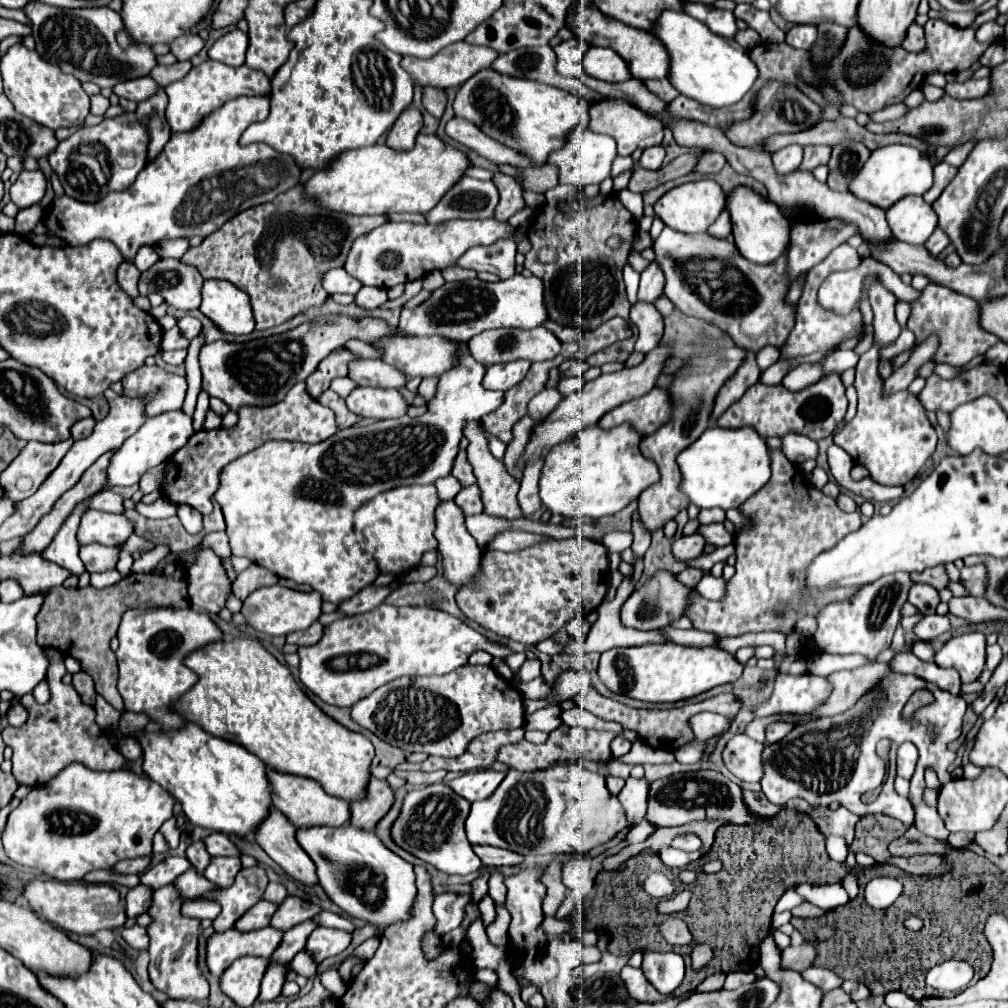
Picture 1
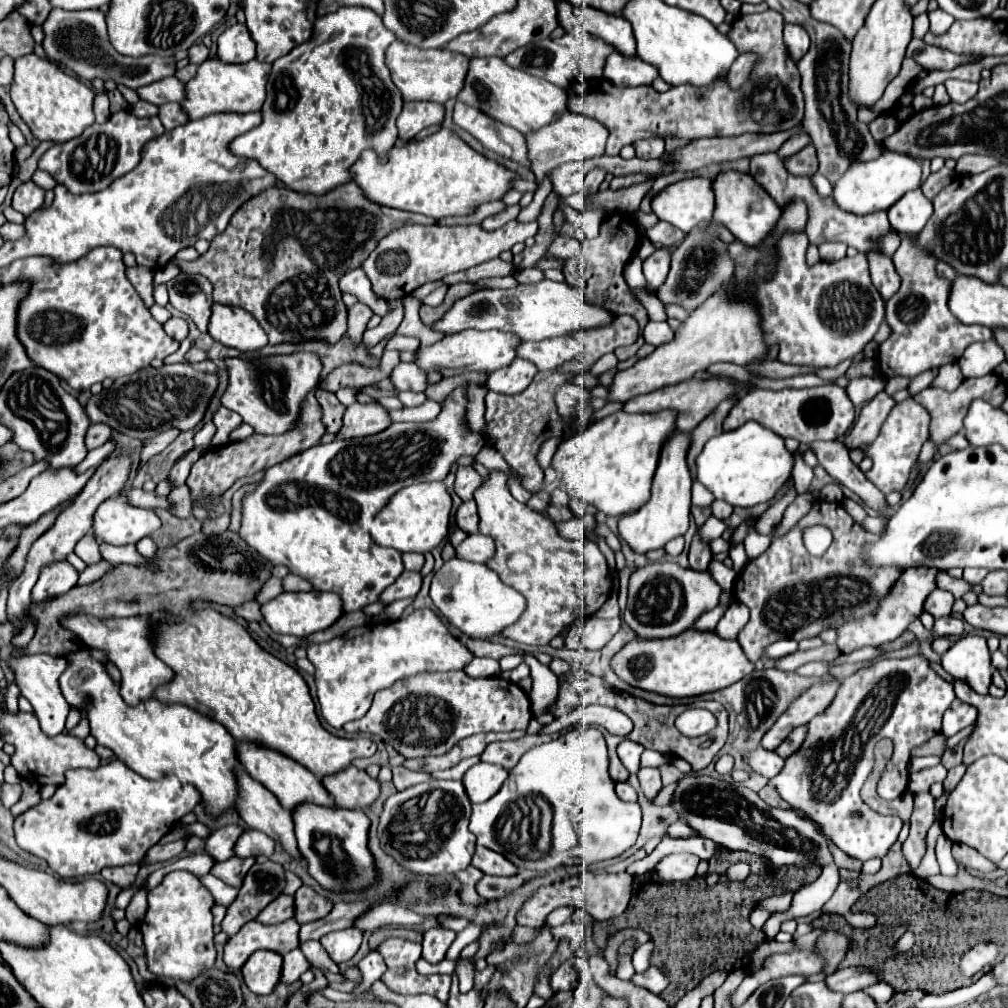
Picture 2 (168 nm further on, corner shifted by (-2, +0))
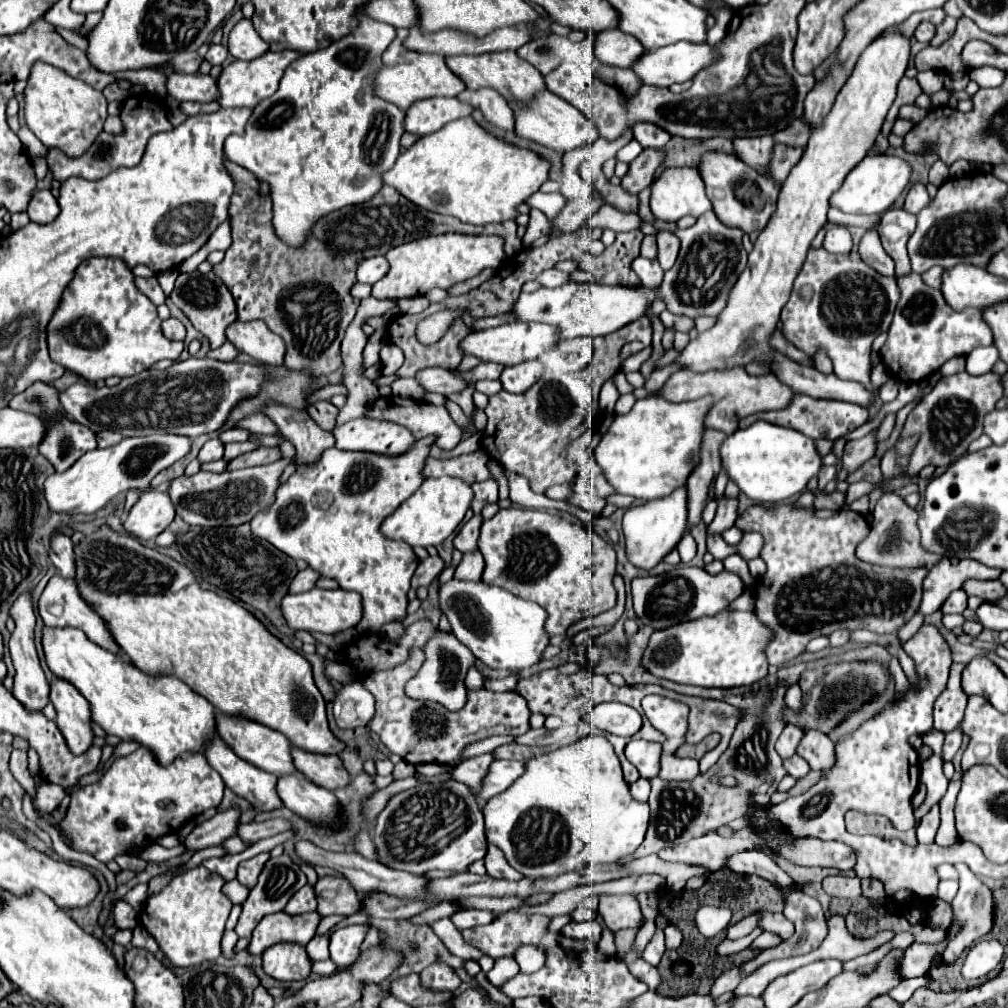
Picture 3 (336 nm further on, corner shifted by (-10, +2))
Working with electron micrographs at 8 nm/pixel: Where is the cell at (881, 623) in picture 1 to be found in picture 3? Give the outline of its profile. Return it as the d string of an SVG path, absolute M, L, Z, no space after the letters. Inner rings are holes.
M942 559L938 565L934 565L928 571L928 577L924 579L924 595L920 613L930 615L942 607L946 597L962 589L964 581L968 579L998 579L1002 569L986 567L974 559L960 559L956 565L952 565L948 559Z

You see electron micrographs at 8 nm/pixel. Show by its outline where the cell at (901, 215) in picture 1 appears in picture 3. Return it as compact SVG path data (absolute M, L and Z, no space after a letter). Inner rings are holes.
M912 183L910 189L908 189L908 195L906 195L906 201L904 201L904 209L916 215L916 213L922 211L928 203L930 203L930 197L928 197L928 193L926 193L926 185L922 185L922 183Z

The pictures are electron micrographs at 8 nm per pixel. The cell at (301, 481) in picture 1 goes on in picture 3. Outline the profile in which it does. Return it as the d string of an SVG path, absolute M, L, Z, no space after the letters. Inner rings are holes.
M432 437L420 439L416 449L402 457L382 457L374 453L346 453L336 447L324 451L322 459L316 465L297 465L297 470L278 491L274 505L258 513L252 521L252 533L256 537L266 539L276 549L284 551L292 559L304 559L312 569L338 581L338 585L346 591L356 591L362 595L364 617L360 621L362 631L376 633L384 623L402 621L406 617L408 599L406 593L410 589L410 579L418 565L418 559L410 545L404 541L388 539L380 533L382 521L400 505L404 503L424 481L422 467L424 459L428 457L428 449L434 443Z

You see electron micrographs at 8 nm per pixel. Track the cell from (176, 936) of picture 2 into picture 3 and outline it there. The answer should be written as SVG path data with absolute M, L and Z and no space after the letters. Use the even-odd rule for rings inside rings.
M200 865L172 877L160 893L148 897L146 907L140 911L140 923L154 935L174 967L194 967L220 957L220 939L232 909L232 901L222 893L224 883L218 873L206 871Z

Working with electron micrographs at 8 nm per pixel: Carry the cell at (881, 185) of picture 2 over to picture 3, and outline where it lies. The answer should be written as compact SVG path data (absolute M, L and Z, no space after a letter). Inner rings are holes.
M866 155L844 179L842 187L830 197L830 207L842 213L884 213L888 211L900 193L910 183L910 165L900 157L890 155Z

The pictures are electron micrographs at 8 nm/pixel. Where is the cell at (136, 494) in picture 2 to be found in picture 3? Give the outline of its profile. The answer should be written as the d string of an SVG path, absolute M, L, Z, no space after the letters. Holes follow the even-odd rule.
M280 459L276 463L238 469L238 471L224 471L224 473L198 471L192 477L182 475L174 479L168 493L172 497L176 513L188 525L198 525L198 527L242 525L252 521L256 513L266 511L274 503L274 493L280 487L280 475L288 463L290 463L288 459Z

